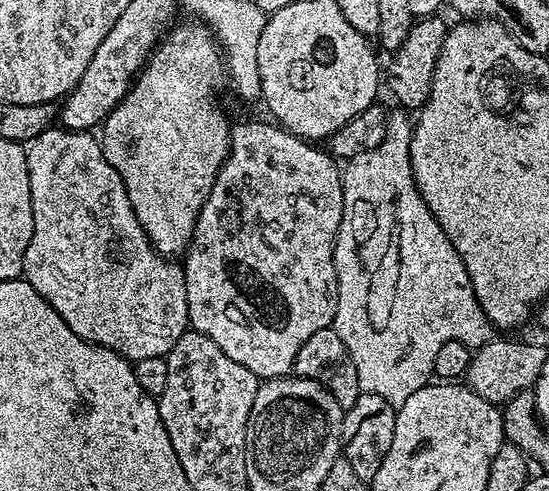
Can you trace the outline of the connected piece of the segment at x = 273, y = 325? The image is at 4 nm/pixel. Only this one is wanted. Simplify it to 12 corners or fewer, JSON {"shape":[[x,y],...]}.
{"shape":[[242,121],[184,254],[259,379],[333,326],[343,170]]}

